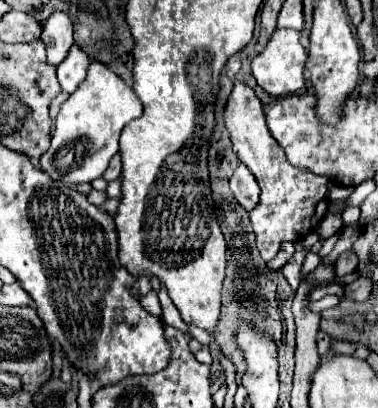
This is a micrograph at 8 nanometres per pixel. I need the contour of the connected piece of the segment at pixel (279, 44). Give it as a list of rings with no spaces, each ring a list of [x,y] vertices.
[[[278,28],[266,48],[252,58],[252,74],[268,94],[272,96],[282,96],[282,94],[292,94],[304,88],[304,64],[306,64],[308,52],[302,44],[302,32],[298,30],[288,30],[288,28]]]

